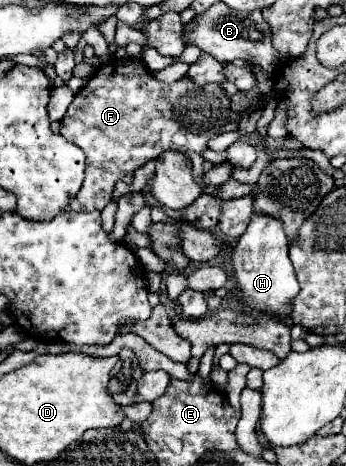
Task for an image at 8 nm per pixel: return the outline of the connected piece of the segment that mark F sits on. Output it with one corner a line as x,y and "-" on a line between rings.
124,59
122,61
108,61
100,65
88,83
76,93
74,101
70,103
60,133
76,143
86,153
86,177
82,183
82,189
78,191
76,199
72,201
70,209
76,211
102,211
112,201
112,189
114,183
124,173
134,173
138,167
142,167
146,161
156,159
162,151
174,149
180,153
202,153
208,149
208,141
222,133
224,125
230,119
230,103
232,99
224,93
220,83
208,83
198,85
192,83
186,75
178,79
176,83
162,83
154,77
154,73
144,65
140,59

